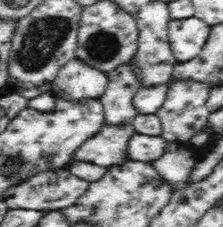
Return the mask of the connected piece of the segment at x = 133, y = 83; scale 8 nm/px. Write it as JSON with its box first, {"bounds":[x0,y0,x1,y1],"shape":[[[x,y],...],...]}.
{"bounds":[99,63,143,125],"shape":[[[132,63],[116,67],[107,74],[108,83],[99,100],[104,108],[104,124],[124,125],[139,114],[132,103],[134,94],[143,87]]]}

